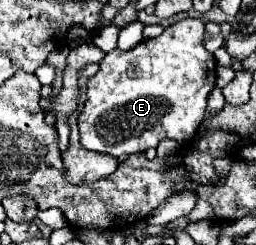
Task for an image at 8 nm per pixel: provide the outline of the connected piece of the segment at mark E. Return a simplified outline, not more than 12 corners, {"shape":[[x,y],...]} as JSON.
{"shape":[[205,24],[111,50],[81,144],[115,158],[189,142],[215,88]]}

